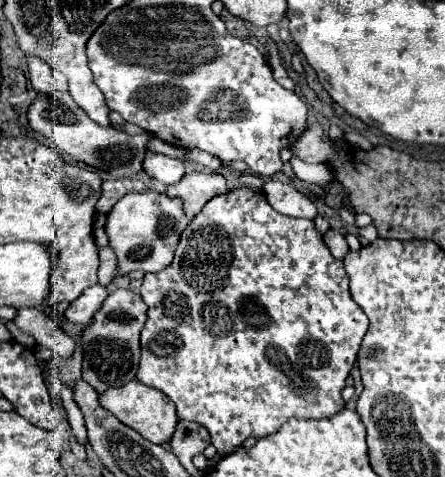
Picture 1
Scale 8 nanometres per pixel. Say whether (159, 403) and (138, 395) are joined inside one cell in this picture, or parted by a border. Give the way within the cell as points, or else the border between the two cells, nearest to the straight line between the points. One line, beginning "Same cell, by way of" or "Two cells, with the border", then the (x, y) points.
Same cell, by way of (149, 398)

